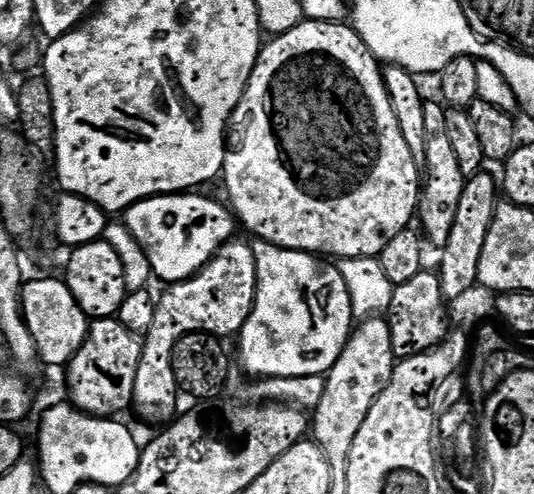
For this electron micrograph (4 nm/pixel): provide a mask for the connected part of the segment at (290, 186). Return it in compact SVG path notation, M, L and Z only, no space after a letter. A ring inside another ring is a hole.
M304 18L300 24L294 26L293 29L286 30L280 35L273 35L267 43L261 47L260 56L256 59L254 70L248 79L246 90L242 94L240 104L237 106L234 113L234 124L240 127L240 145L236 149L229 151L224 157L224 170L222 173L222 181L228 187L228 200L237 221L241 225L244 224L253 232L253 237L256 240L265 240L267 244L277 244L280 248L289 248L290 250L298 250L299 252L311 252L321 258L339 258L345 260L346 258L362 258L363 256L379 257L380 252L385 250L386 244L392 238L397 237L402 231L410 228L410 225L417 219L418 209L420 206L420 193L422 191L422 168L421 165L414 162L414 154L410 154L410 146L406 146L406 138L402 138L402 129L398 126L398 118L394 118L394 106L390 106L390 94L384 85L384 73L382 71L381 61L377 60L374 54L370 54L370 50L366 46L366 42L362 42L362 38L356 29L352 27L351 23L332 23L330 21L316 21Z

